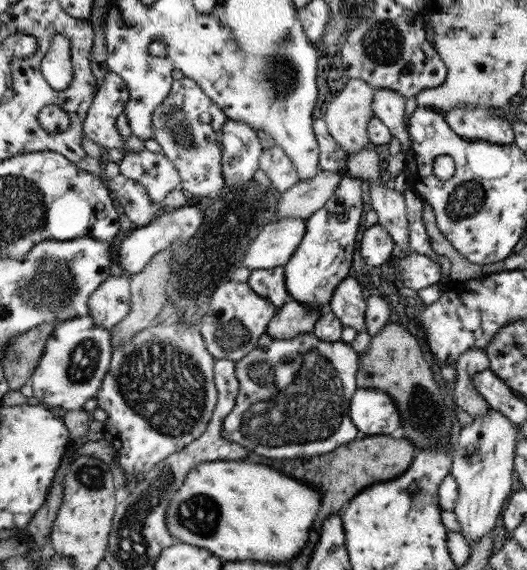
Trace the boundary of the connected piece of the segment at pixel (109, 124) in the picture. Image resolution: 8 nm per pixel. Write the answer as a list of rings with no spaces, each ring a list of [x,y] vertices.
[[[108,71],[94,96],[85,128],[82,130],[89,141],[108,150],[125,147],[125,139],[119,136],[119,131],[115,127],[118,117],[126,110],[129,98],[130,90],[127,83],[123,82],[119,74]]]

